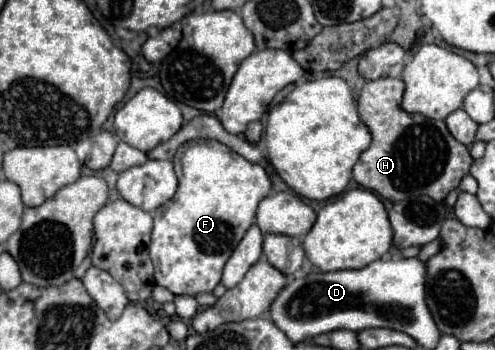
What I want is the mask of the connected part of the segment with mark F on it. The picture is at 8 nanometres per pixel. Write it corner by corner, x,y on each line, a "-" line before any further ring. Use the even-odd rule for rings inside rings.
216,140
184,142
174,154
174,170
178,176
178,190
174,198
170,198
154,212
150,260
154,260
156,284
168,288
172,294
196,296
200,292
212,292
220,282
226,260
230,258
232,250
238,246
246,230
254,224
258,202
268,196
272,184
262,166
250,164
246,158
238,156
228,146

